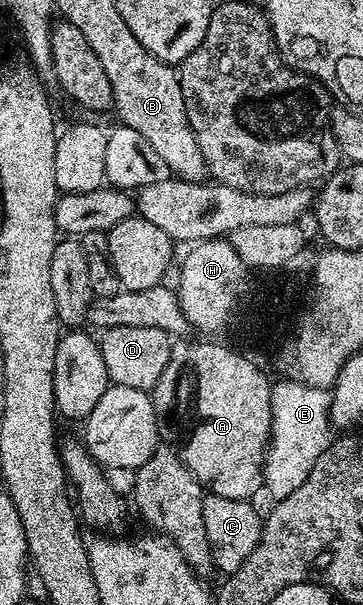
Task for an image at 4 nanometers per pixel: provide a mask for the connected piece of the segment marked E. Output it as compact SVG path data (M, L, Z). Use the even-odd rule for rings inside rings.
M293 378L282 380L271 387L272 422L264 465L264 488L274 495L275 501L292 494L292 490L296 490L296 486L308 478L308 470L316 466L316 458L328 450L332 439L330 397L331 393L327 389L299 384Z

